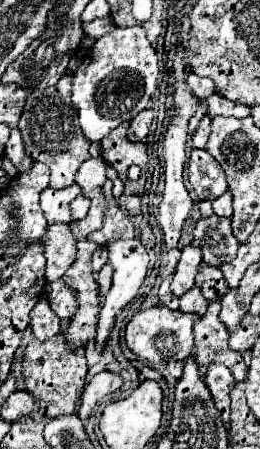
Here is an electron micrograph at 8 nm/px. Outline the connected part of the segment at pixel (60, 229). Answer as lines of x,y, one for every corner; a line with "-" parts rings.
48,223
46,235
38,243
44,247
46,279
60,279
76,259
76,239
72,237
70,225

